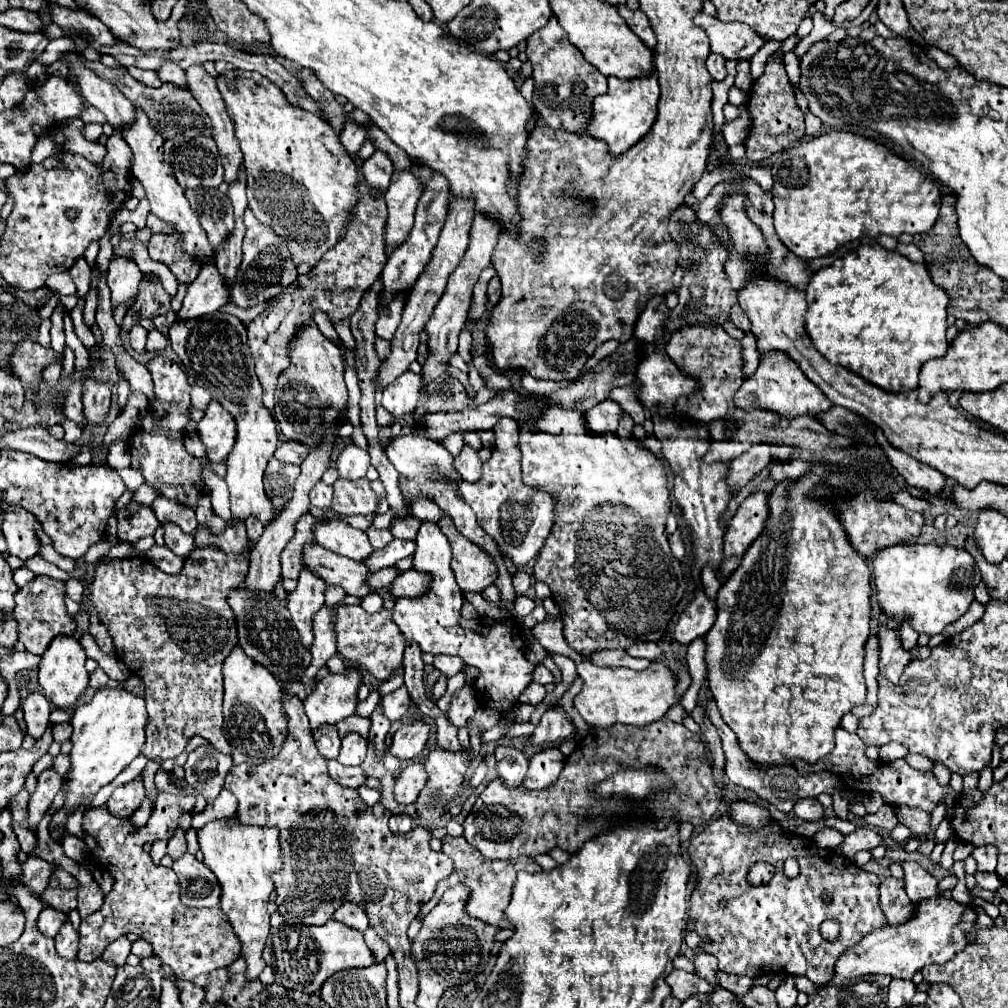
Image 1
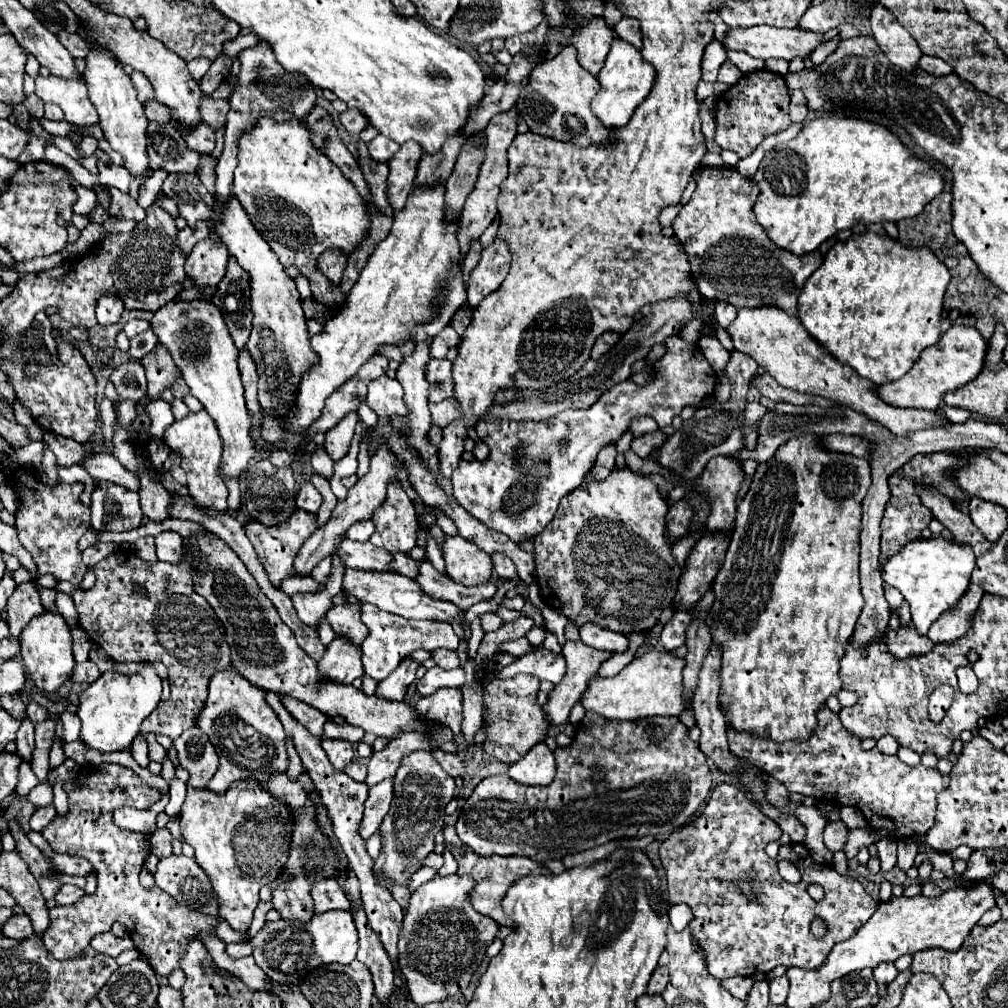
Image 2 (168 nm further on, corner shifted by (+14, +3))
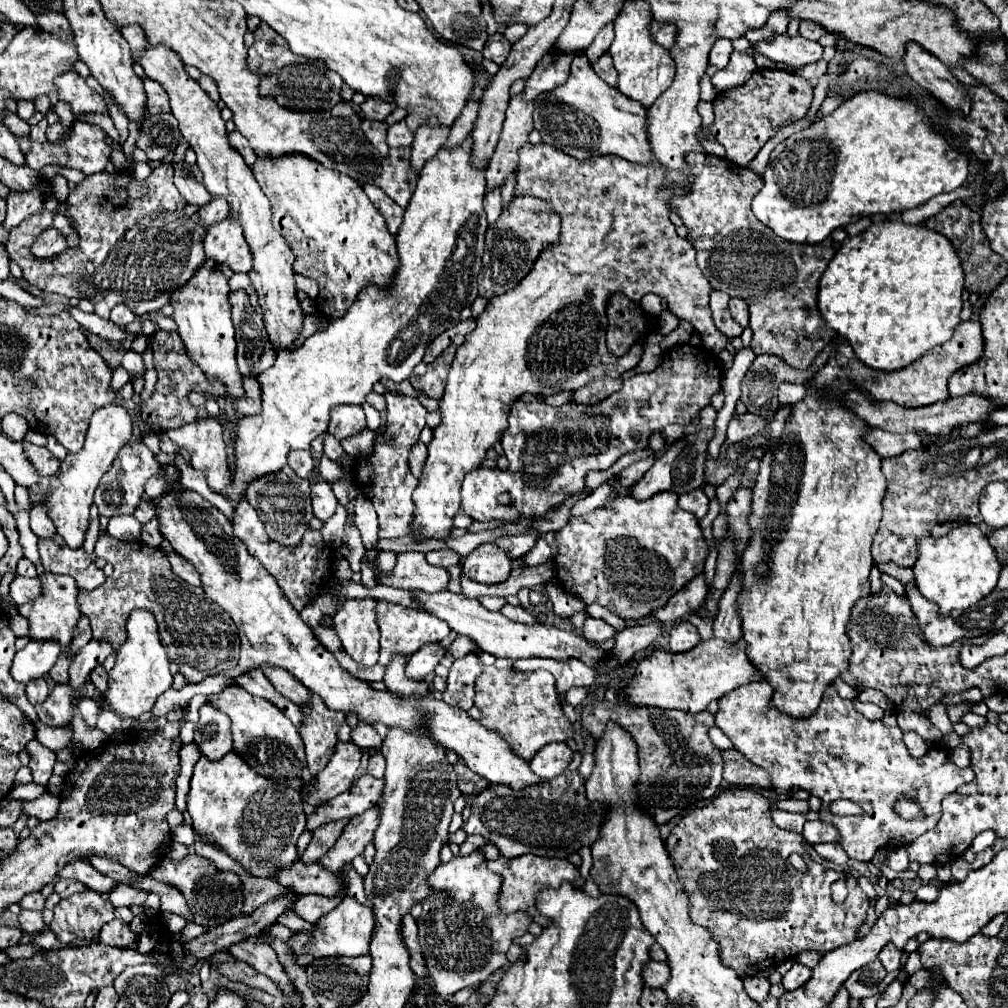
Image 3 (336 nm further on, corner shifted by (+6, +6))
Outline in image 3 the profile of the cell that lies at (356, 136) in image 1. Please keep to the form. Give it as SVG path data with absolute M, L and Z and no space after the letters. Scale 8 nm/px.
M376 96L366 98L366 102L360 106L360 112L370 120L384 120L392 110L394 110L394 102L388 102Z

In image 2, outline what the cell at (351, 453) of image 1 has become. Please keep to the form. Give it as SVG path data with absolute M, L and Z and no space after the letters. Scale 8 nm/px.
M350 413L350 415L346 415L346 419L342 419L336 427L332 427L326 433L324 447L326 447L326 453L334 461L340 461L348 453L350 441L352 441L352 435L354 435L356 421L358 421L358 413Z

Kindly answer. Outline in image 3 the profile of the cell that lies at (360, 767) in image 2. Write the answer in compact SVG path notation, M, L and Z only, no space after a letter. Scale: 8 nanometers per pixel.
M376 752L374 756L370 756L370 762L368 762L368 774L374 776L374 778L382 778L384 766L386 766L386 760L384 760L382 752Z

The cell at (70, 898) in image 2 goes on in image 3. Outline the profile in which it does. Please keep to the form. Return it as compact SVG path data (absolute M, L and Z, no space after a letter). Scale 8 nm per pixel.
M58 878L54 882L54 892L60 898L68 898L68 896L72 896L76 892L82 892L82 890L86 890L86 886L82 882L78 882L78 880L62 880L62 878Z

